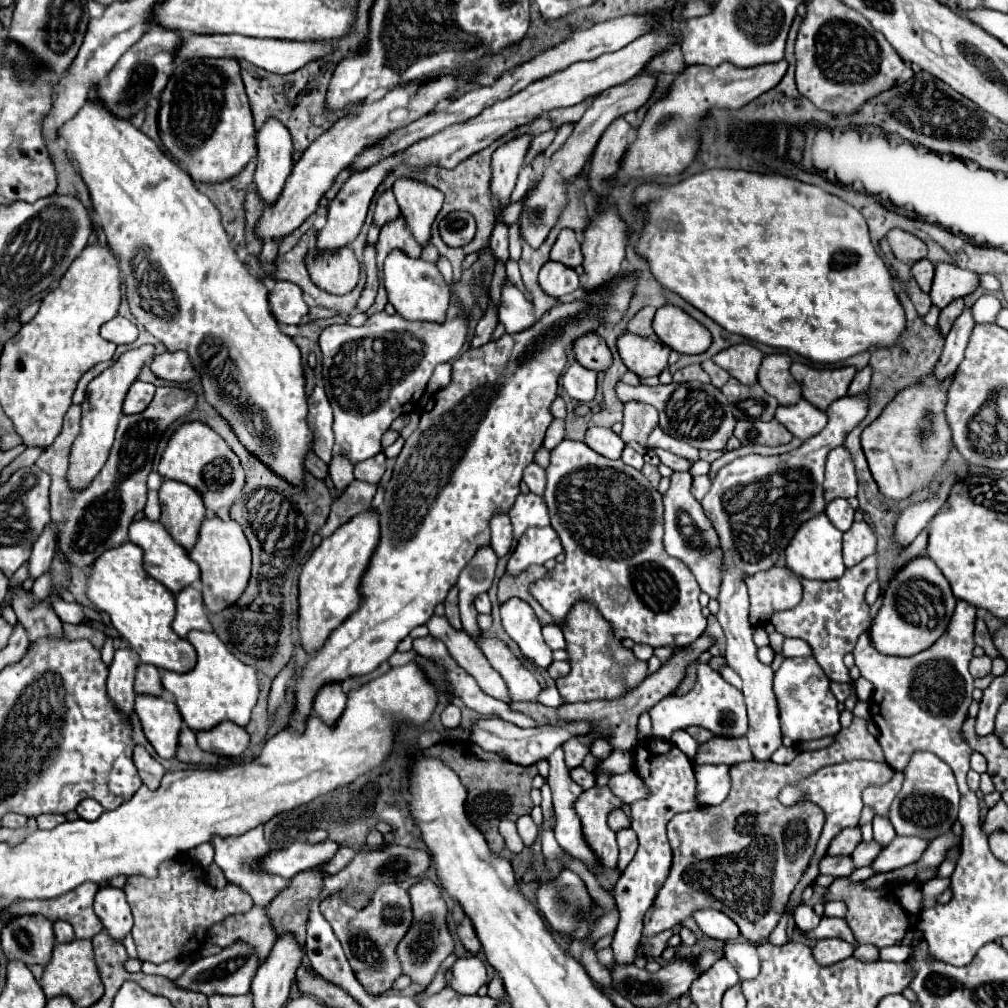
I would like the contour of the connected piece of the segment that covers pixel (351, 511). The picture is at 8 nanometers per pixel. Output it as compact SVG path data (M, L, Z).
M353 481L345 493L333 503L331 507L331 515L327 519L327 523L321 527L319 535L325 539L329 537L337 527L345 525L347 521L351 521L355 515L367 511L371 507L371 499L377 491L377 485L365 483L365 481Z

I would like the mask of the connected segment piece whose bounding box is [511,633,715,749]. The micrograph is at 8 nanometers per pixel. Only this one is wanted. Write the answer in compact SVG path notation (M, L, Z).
M701 635L689 649L685 649L685 653L677 653L671 657L671 661L667 665L663 665L657 673L653 673L651 677L647 677L639 687L631 689L629 693L625 693L623 697L619 699L611 699L611 701L587 701L587 703L569 703L569 705L561 705L557 709L551 709L551 707L545 707L545 705L539 705L539 703L525 703L525 701L517 701L517 703L511 703L513 709L537 719L539 723L543 725L563 725L563 723L571 723L571 721L593 721L593 729L609 729L613 733L613 737L609 739L609 743L615 747L615 749L633 749L635 743L637 743L637 737L635 737L635 731L637 731L637 723L635 719L649 711L653 705L657 705L663 697L671 695L673 689L679 685L679 681L683 679L683 671L685 667L695 659L699 657L701 653L709 651L709 647L715 643L715 637L711 635Z

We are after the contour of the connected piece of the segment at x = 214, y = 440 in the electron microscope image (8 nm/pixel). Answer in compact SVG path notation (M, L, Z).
M199 421L183 423L179 429L173 431L161 455L157 471L165 479L175 479L193 487L201 495L207 511L211 513L219 509L229 509L229 505L233 505L233 501L237 499L237 493L241 493L241 485L245 485L243 467L237 455L211 427Z

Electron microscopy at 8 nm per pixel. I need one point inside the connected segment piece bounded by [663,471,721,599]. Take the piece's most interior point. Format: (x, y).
(688, 536)

